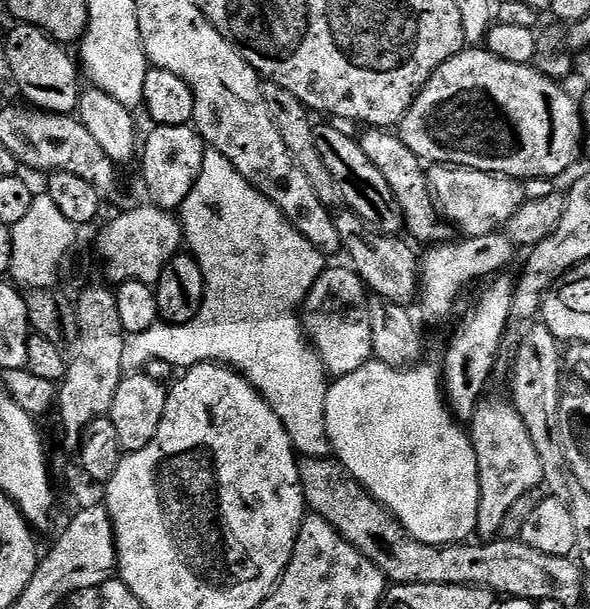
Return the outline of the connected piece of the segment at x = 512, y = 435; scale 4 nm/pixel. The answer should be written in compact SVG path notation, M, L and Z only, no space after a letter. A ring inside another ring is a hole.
M482 399L477 405L471 421L471 439L477 455L481 483L479 516L482 521L492 516L497 520L503 519L512 504L519 503L536 484L542 483L541 463L535 442L531 442L531 434L527 426L523 426L517 409L512 403L505 401L504 404L501 400L489 399Z

